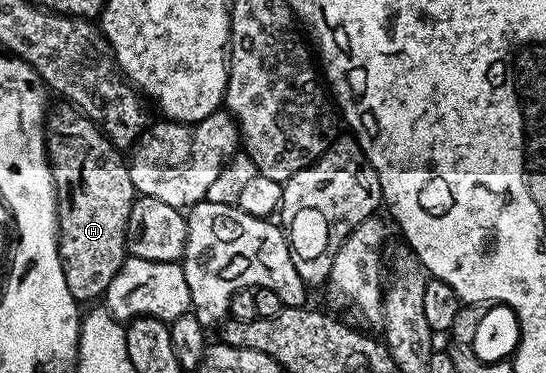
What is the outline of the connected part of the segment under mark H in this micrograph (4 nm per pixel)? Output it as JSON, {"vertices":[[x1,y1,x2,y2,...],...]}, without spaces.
{"vertices":[[61,105,54,115,52,112,48,116,45,150,53,171,53,184,57,186,57,252,61,255,67,289,71,289,71,297,78,301,100,300,127,258,125,230,135,198,129,168,122,152,114,147,104,131,72,105]]}

